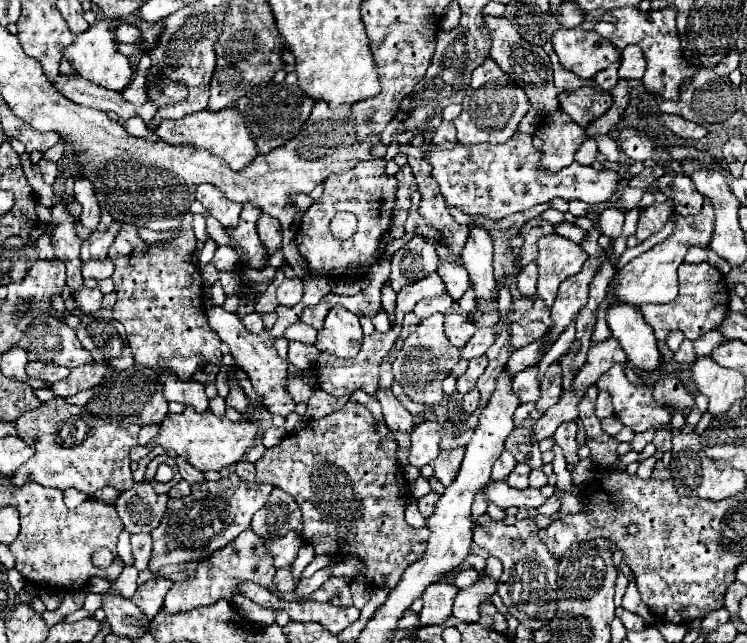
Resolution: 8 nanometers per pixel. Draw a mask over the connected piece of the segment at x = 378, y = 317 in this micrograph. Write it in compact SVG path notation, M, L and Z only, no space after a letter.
M380 307L378 314L374 315L374 317L371 318L371 321L375 327L375 330L380 333L384 333L390 328L388 315L382 307Z

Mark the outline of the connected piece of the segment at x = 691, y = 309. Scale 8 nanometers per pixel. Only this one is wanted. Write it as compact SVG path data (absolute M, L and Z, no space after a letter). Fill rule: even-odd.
M708 262L700 264L682 264L678 268L678 281L680 283L680 292L676 300L668 304L644 304L640 306L640 312L644 320L654 328L656 340L666 340L670 330L682 330L686 338L696 340L708 330L714 330L722 316L728 312L728 288L722 278L722 272L710 266Z

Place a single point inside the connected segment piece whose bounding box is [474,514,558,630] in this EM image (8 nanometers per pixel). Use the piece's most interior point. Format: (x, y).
(528, 586)

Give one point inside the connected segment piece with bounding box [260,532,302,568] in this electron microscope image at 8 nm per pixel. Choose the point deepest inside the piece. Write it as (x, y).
(284, 550)

